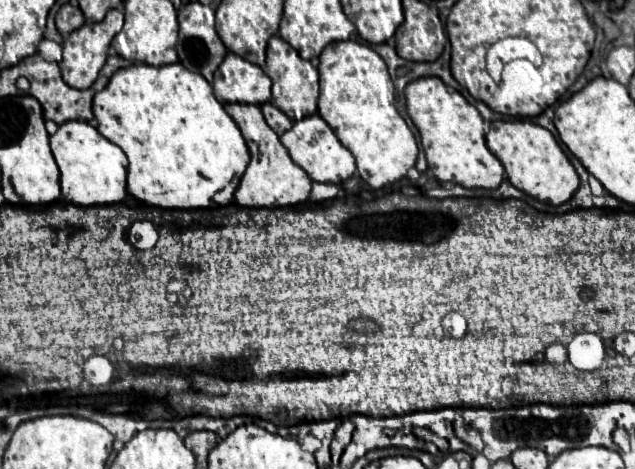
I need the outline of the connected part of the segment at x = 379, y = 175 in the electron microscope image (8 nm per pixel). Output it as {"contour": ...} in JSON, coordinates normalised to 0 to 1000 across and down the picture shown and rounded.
{"contour":[[[529,87],[504,113],[501,156],[501,241],[523,271],[535,305],[557,330],[567,377],[586,403],[617,394],[639,377],[655,352],[658,305],[624,232],[620,181],[605,126],[573,92]]]}

